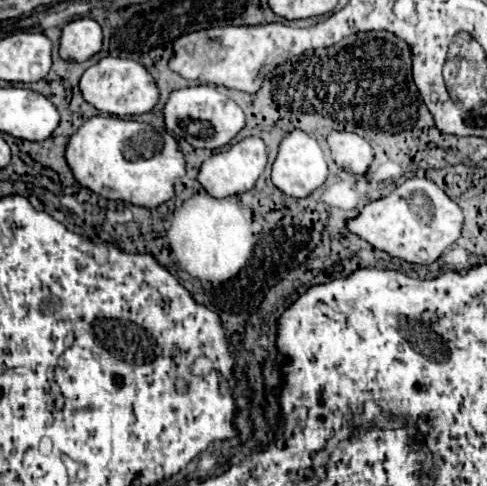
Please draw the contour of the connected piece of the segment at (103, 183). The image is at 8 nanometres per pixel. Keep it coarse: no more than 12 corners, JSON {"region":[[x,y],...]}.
{"region":[[88,119],[66,159],[82,187],[150,209],[184,153],[164,127]]}

